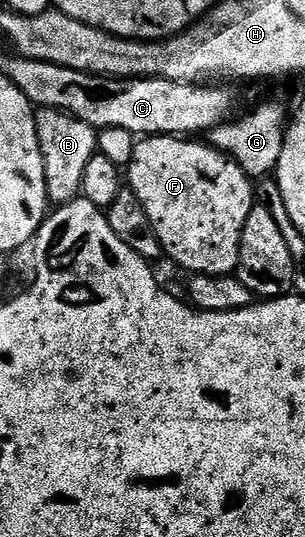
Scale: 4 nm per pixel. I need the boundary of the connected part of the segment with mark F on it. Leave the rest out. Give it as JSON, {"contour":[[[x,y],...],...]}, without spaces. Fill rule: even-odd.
{"contour":[[[149,135],[138,140],[133,160],[127,166],[127,185],[143,203],[147,219],[155,231],[164,256],[170,257],[193,275],[228,277],[236,270],[241,258],[241,236],[247,215],[255,204],[254,182],[245,172],[212,144],[200,145],[197,139],[182,139],[177,135]]]}

